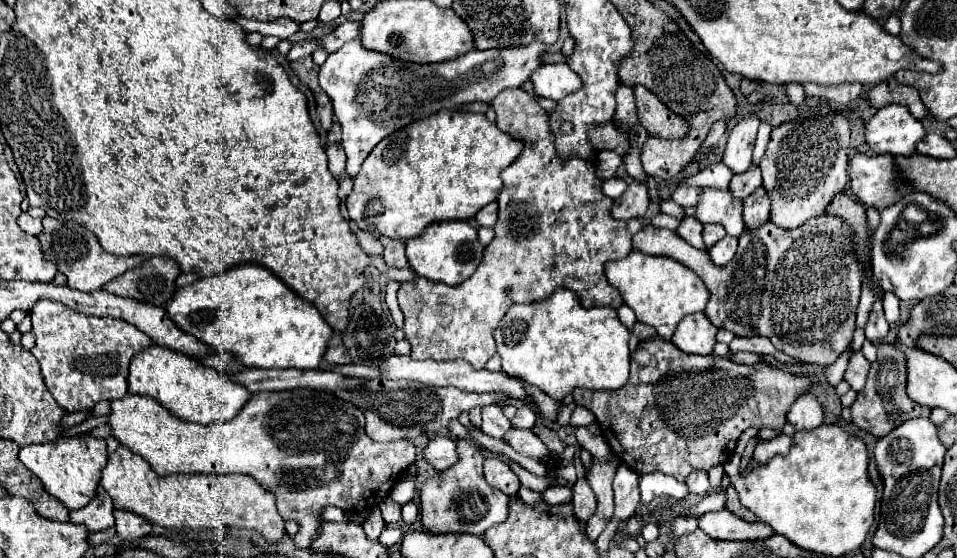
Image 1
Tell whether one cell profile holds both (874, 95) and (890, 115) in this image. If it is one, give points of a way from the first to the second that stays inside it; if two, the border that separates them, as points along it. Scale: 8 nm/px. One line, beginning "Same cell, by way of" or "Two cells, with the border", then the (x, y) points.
Two cells, with the border (878, 109), (891, 104), (906, 105), (906, 107), (909, 108), (909, 110), (911, 111), (911, 114), (913, 114), (913, 116), (917, 120), (921, 121)

